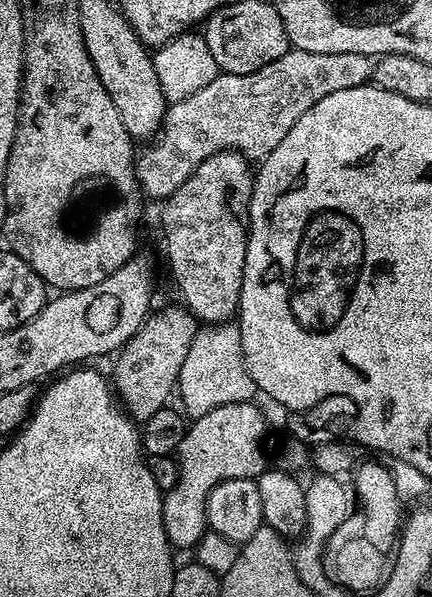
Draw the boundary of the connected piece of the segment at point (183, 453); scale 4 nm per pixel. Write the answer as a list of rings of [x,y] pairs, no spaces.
[[[256,403],[228,404],[219,406],[207,414],[196,417],[186,427],[185,437],[175,453],[179,478],[170,492],[163,496],[163,526],[174,549],[196,549],[201,536],[206,532],[205,507],[213,487],[224,480],[251,480],[261,475],[267,467],[265,461],[265,416],[256,408]]]

